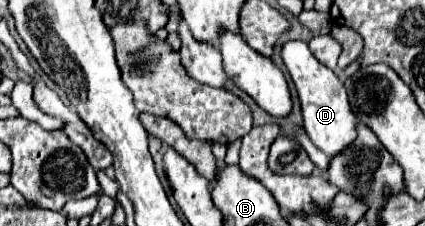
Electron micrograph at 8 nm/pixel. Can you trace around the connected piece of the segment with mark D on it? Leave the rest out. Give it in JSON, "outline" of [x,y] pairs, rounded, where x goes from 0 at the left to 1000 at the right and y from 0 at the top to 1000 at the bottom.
{"outline":[[[673,186],[664,204],[664,265],[701,389],[720,593],[767,690],[776,690],[776,699],[795,690],[805,664],[814,664],[842,611],[842,584],[838,584],[842,522],[824,478],[809,372],[795,354],[795,336],[776,301],[758,292],[734,248],[720,186]]]}

